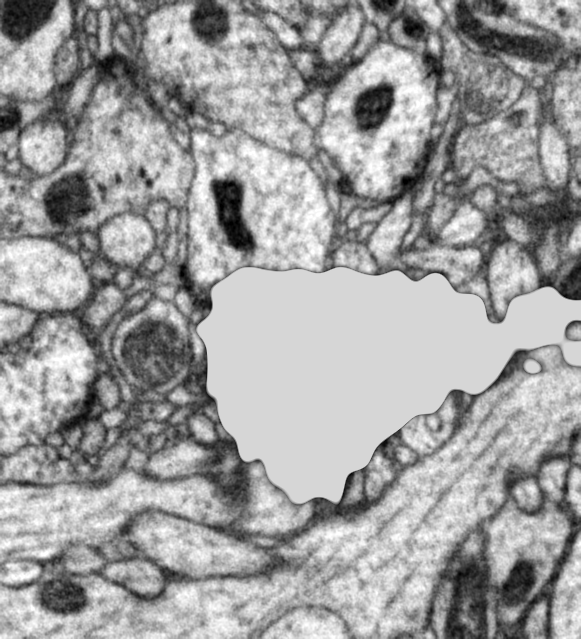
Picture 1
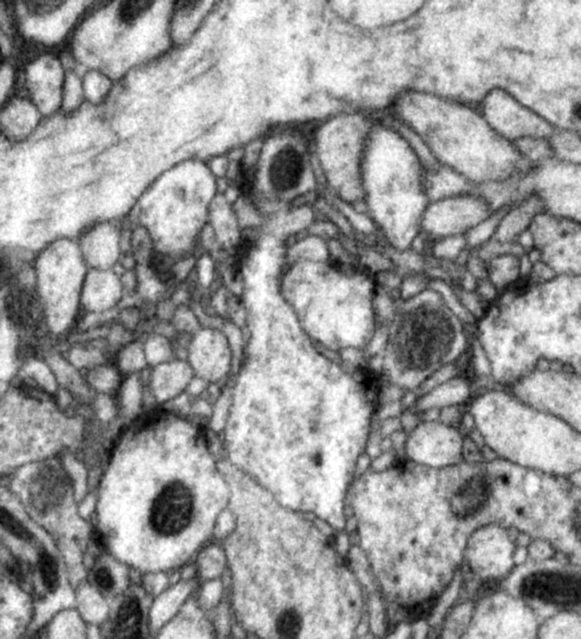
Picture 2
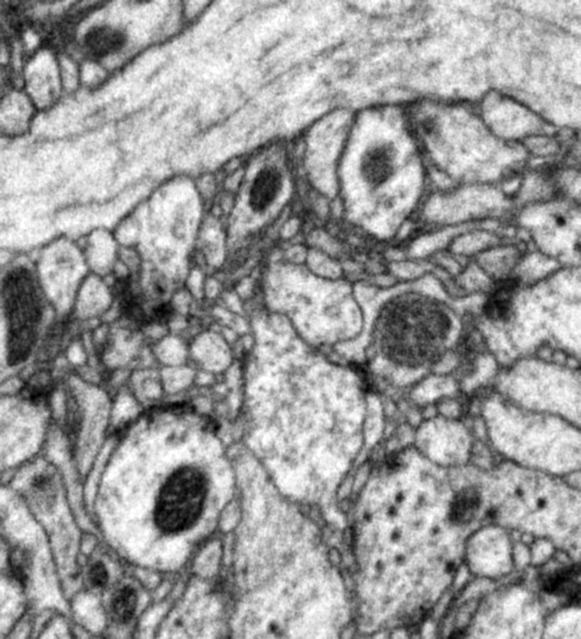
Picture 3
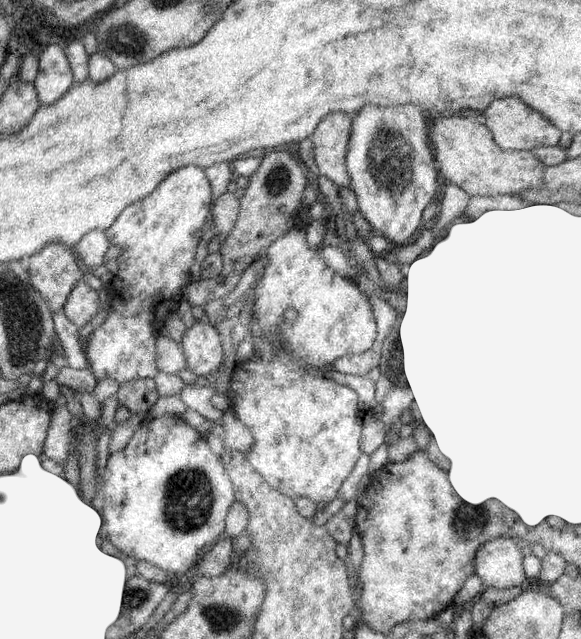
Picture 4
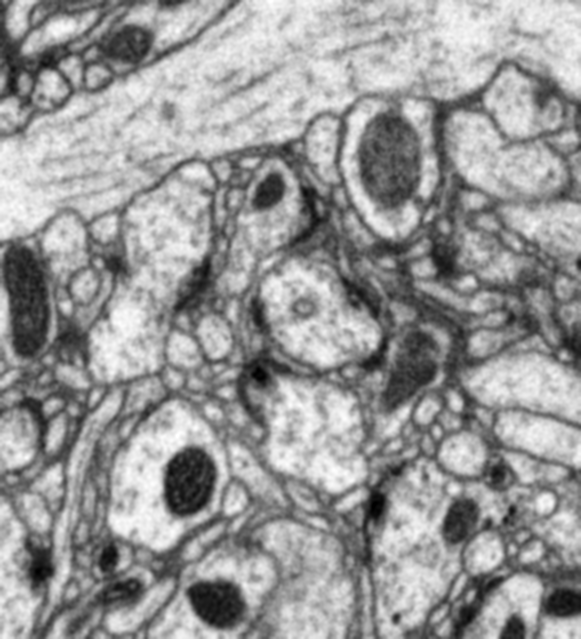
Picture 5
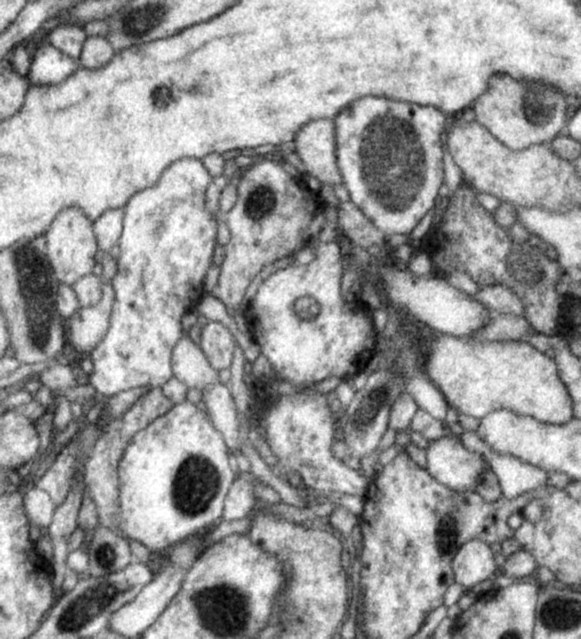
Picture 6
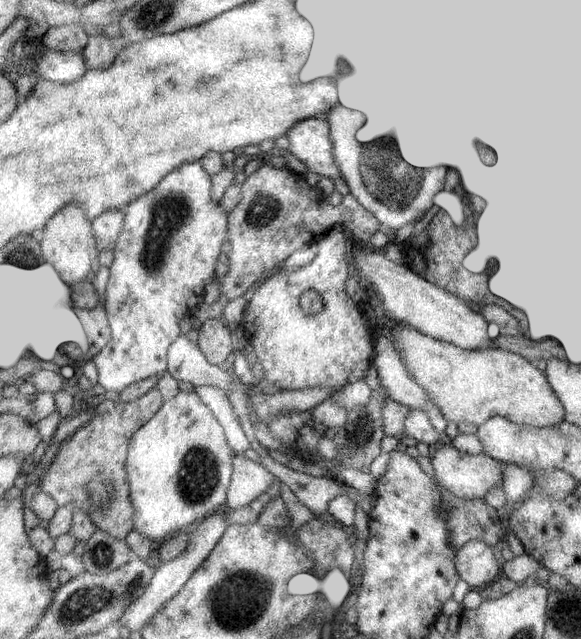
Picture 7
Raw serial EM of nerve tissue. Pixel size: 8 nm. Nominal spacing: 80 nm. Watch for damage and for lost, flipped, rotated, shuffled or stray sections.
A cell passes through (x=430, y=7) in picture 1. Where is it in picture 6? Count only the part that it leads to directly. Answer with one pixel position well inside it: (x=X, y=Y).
(x=132, y=620)

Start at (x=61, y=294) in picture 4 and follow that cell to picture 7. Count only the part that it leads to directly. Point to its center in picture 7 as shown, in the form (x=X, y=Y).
(x=68, y=247)

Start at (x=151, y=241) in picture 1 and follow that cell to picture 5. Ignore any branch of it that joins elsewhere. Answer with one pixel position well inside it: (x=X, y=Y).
(x=466, y=456)

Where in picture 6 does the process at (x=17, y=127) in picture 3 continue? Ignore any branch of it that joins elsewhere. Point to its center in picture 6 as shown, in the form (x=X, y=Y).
(x=4, y=92)

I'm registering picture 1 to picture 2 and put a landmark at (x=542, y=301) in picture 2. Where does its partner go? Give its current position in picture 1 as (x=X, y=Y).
(x=46, y=412)

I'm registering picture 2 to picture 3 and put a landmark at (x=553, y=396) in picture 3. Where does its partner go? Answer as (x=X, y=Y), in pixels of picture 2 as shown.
(x=549, y=398)

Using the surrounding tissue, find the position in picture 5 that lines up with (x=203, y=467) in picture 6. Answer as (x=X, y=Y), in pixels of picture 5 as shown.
(x=201, y=456)

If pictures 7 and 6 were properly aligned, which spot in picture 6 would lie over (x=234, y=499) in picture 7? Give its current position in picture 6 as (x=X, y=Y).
(x=234, y=506)

